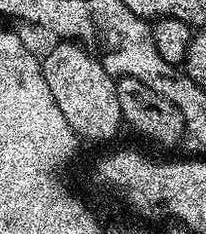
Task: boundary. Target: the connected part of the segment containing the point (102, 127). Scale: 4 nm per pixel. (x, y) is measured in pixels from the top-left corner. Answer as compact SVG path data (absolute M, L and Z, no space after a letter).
M59 41L54 45L56 47L41 59L43 79L49 81L49 93L53 93L53 101L57 101L65 121L69 121L80 140L103 143L113 138L119 127L124 126L121 105L117 101L116 80L94 54L91 56L87 52L90 50L86 46L74 41Z

